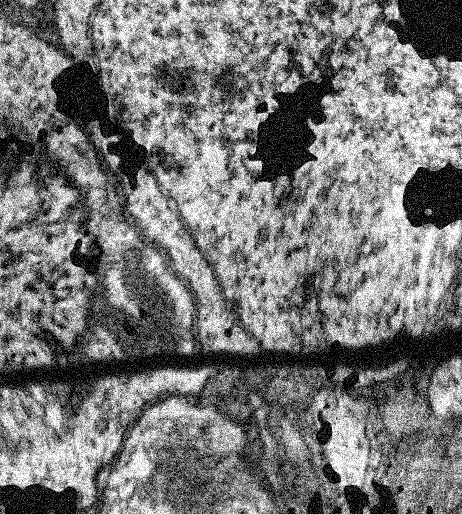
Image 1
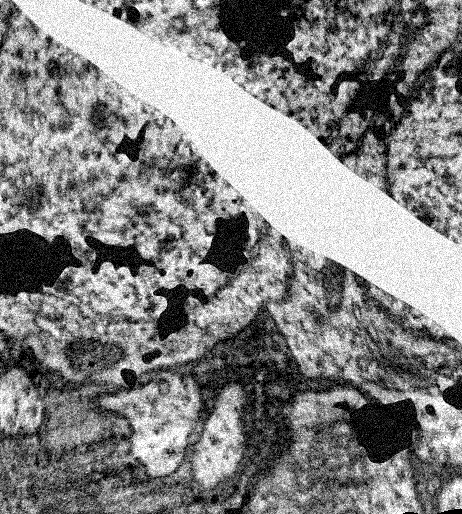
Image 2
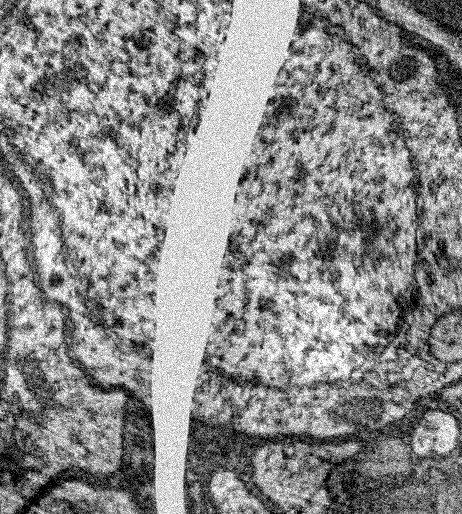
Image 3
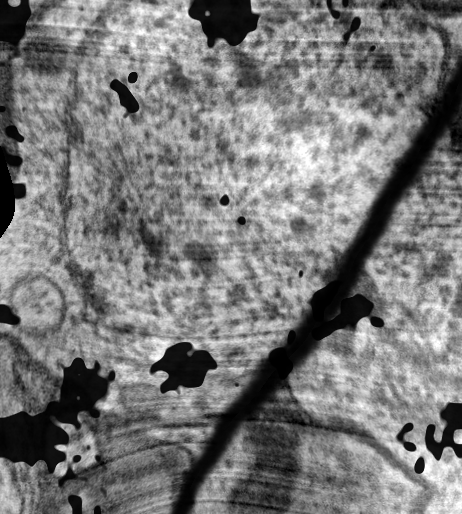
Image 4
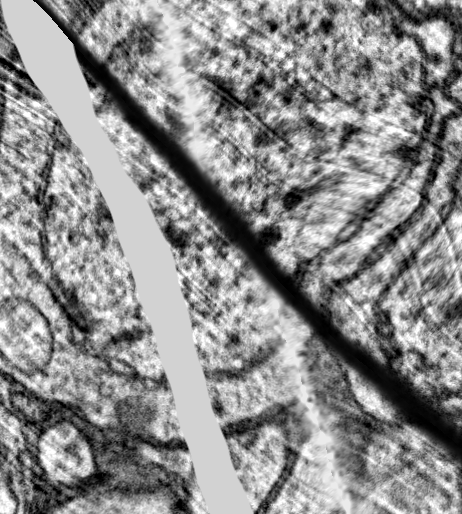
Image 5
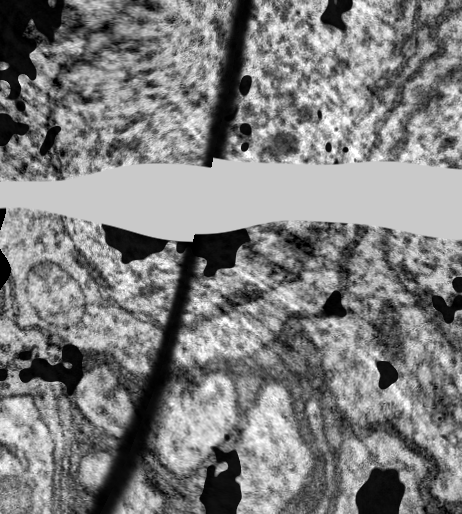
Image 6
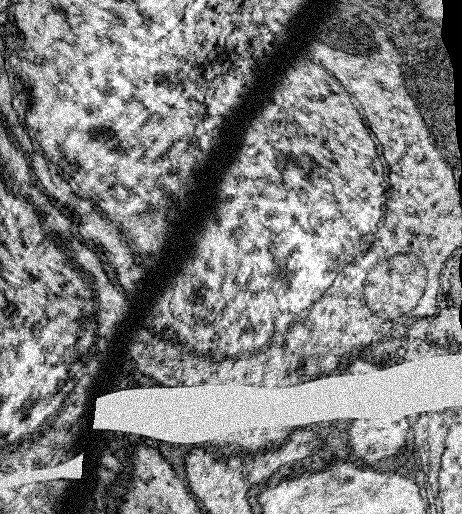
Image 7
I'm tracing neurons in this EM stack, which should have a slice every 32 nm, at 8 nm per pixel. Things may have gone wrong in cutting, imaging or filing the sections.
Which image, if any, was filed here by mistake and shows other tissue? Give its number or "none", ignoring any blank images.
none

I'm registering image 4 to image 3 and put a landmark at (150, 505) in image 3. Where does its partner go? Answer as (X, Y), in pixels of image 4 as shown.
(279, 435)

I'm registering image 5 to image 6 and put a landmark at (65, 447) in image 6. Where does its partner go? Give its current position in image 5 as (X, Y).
(24, 508)

